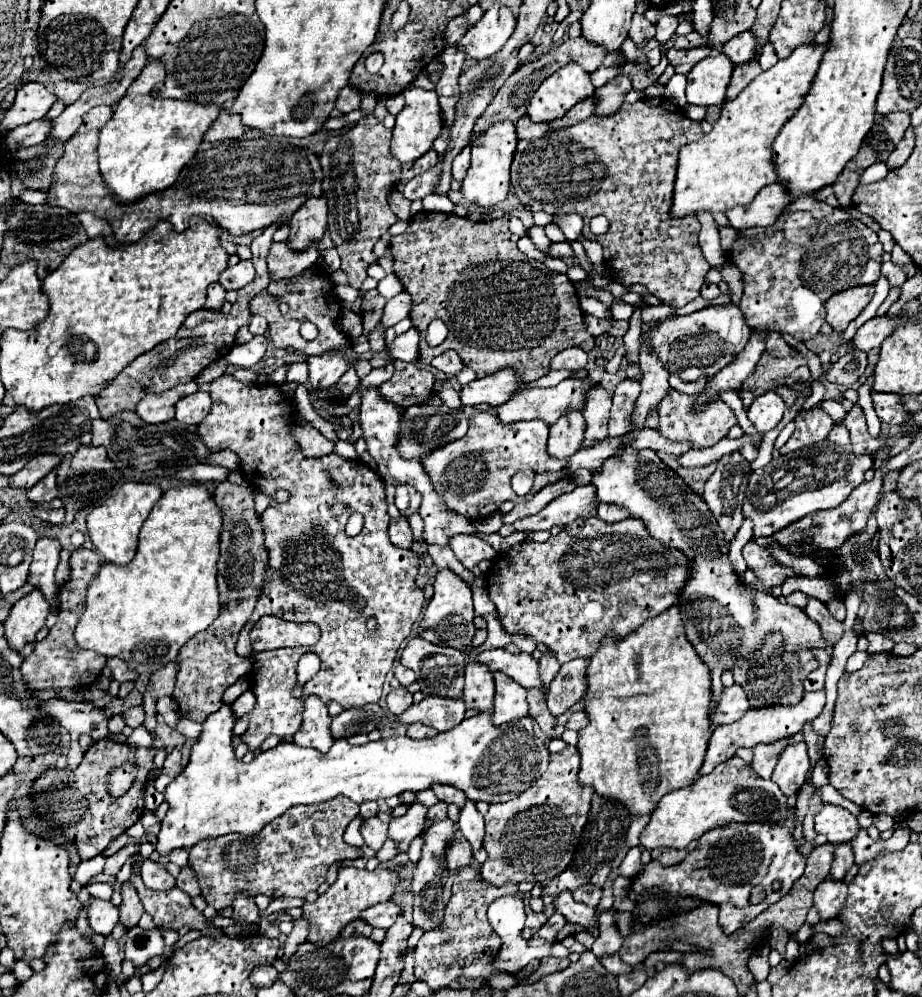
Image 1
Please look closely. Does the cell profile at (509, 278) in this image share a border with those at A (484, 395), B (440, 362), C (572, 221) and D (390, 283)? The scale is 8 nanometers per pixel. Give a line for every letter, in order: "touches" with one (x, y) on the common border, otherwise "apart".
A: touches (505, 367)
B: touches (445, 351)
C: apart
D: touches (400, 280)

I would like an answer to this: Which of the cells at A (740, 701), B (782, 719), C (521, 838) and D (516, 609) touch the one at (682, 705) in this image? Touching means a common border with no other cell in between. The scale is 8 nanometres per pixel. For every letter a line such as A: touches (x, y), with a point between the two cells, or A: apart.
A: touches (710, 715)
B: touches (705, 751)
C: touches (579, 769)
D: touches (630, 631)

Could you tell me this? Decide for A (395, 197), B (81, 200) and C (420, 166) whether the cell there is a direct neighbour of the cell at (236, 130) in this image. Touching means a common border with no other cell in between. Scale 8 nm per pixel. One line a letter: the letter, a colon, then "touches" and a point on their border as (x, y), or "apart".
A: apart
B: touches (227, 139)
C: apart

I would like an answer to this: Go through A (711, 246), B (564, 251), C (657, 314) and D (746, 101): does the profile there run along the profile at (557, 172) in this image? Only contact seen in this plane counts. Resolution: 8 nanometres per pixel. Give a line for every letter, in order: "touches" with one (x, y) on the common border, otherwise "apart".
A: touches (700, 229)
B: apart
C: touches (670, 305)
D: touches (675, 179)

